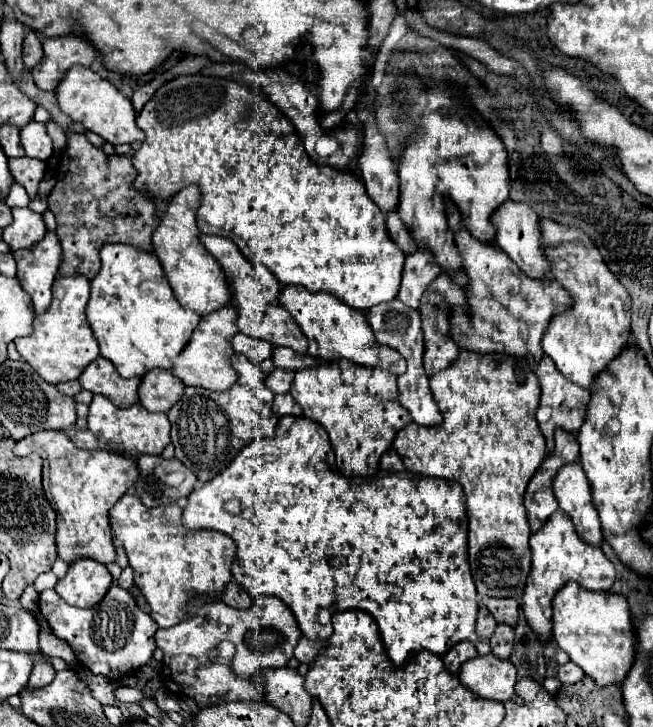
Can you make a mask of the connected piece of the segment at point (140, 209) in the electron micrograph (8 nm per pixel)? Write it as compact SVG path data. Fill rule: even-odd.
M74 134L68 138L64 162L66 174L62 174L48 200L58 222L56 234L64 248L60 276L82 274L92 280L98 274L100 248L104 244L130 244L152 254L152 234L158 226L158 218L154 202L132 190L136 170L130 156L108 156L100 148L92 146L84 134Z

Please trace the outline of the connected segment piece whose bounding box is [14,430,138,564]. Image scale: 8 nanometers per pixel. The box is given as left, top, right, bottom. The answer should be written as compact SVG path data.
M44 430L30 434L16 442L14 454L38 454L44 460L50 494L54 498L58 514L58 558L62 558L66 564L72 564L78 558L92 558L102 564L116 562L116 548L110 534L108 512L130 488L134 488L138 480L136 462L124 454L76 448L62 430Z

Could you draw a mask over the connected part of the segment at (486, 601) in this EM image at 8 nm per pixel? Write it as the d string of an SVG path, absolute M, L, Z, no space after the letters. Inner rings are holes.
M482 598L482 604L488 608L488 612L496 618L496 622L504 622L510 626L516 626L520 606L512 598Z

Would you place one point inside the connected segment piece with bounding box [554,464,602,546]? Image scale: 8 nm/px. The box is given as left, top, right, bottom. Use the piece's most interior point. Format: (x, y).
(571, 488)

